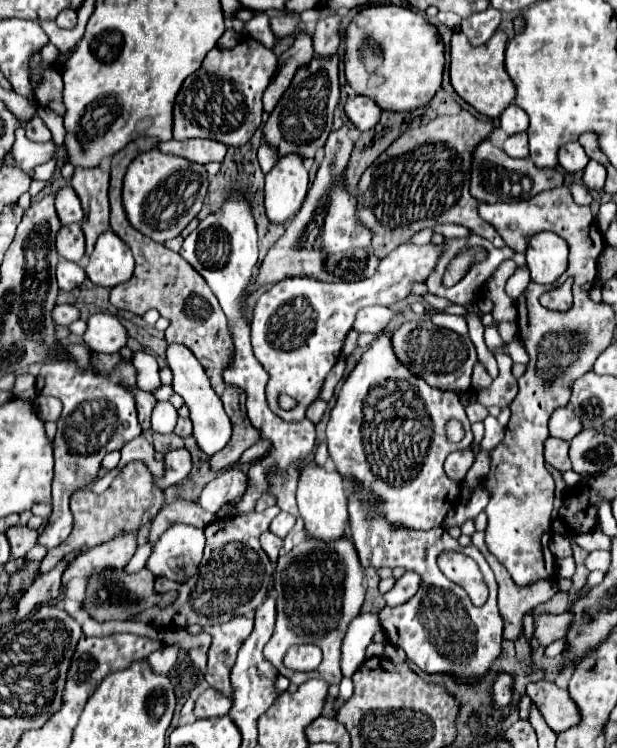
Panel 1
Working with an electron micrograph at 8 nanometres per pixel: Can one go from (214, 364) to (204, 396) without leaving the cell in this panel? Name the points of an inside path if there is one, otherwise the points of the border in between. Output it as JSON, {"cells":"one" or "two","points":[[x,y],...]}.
{"cells":"two","points":[[168,345],[174,343],[184,344],[205,369],[213,390],[221,399],[225,412],[232,422],[232,441],[227,446]]}

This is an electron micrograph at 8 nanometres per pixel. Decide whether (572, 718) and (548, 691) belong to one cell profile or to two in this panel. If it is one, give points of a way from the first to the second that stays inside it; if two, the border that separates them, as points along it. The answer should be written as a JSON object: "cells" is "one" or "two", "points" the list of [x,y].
{"cells":"one","points":[[554,710]]}

